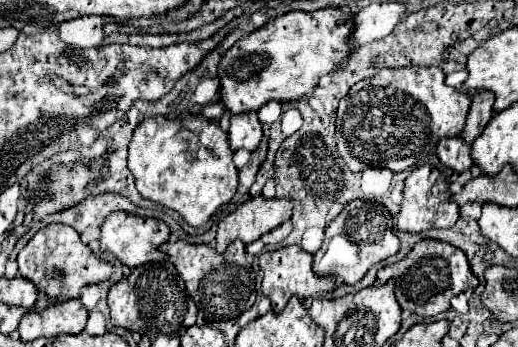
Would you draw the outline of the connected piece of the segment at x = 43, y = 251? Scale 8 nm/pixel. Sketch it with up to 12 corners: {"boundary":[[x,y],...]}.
{"boundary":[[47,225],[19,251],[19,275],[51,301],[107,281],[67,225]]}

